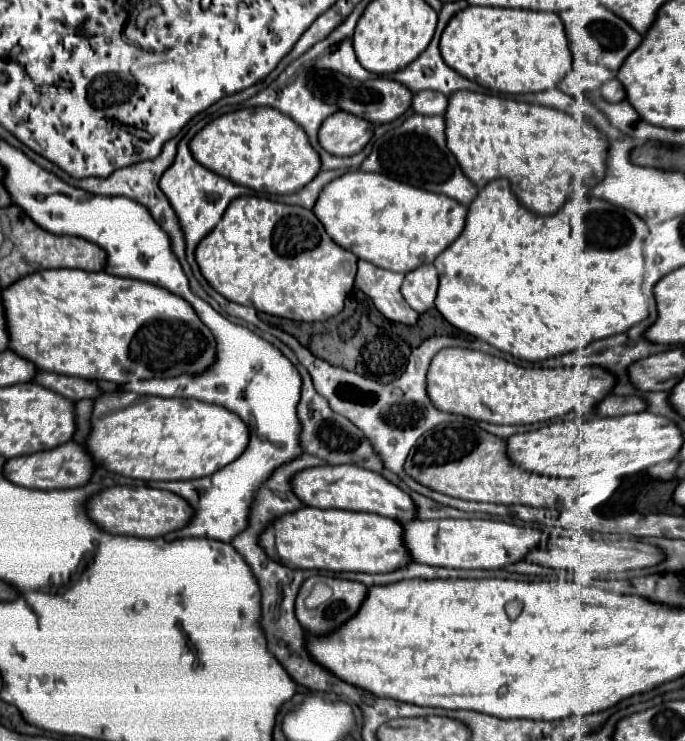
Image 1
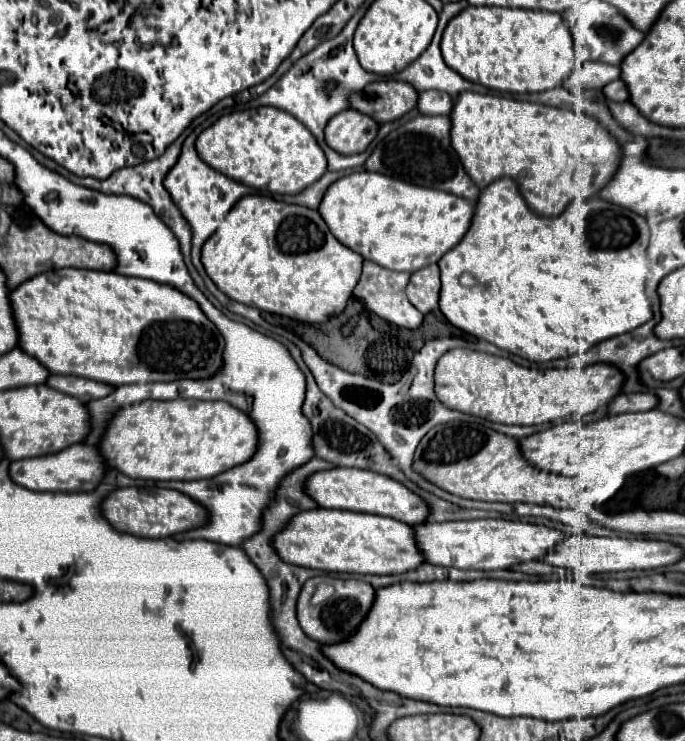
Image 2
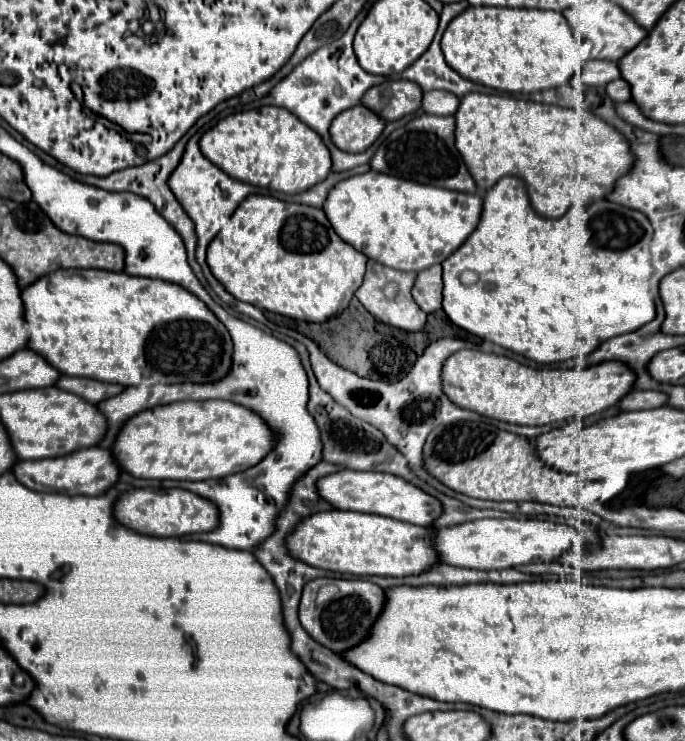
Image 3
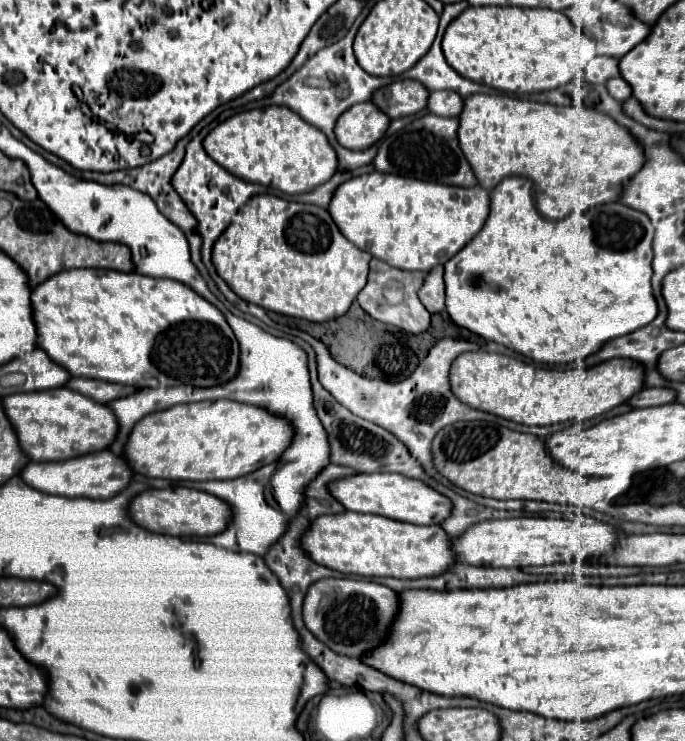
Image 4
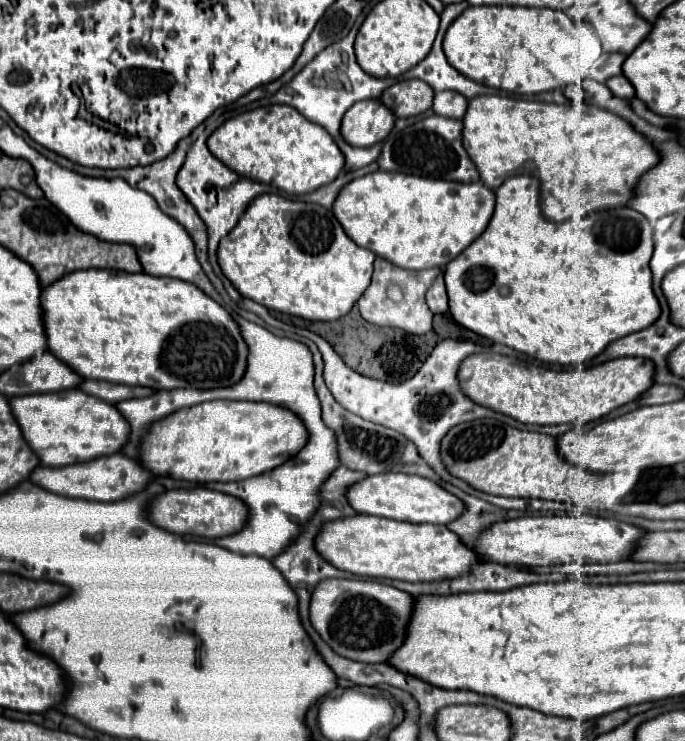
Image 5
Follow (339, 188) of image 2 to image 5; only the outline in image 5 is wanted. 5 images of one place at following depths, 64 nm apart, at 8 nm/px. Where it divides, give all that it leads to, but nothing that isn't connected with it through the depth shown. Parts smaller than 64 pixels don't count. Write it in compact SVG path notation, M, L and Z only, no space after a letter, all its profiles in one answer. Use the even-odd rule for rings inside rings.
M376 170L348 182L334 200L332 212L344 232L362 248L406 268L444 268L488 226L496 196L482 182L462 184Z

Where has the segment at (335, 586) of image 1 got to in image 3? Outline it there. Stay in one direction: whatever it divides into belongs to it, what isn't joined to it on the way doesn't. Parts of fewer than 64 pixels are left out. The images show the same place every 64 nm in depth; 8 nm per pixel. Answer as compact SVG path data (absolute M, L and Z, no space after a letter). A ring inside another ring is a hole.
M316 578L304 586L302 600L300 600L300 624L318 644L332 648L332 652L342 652L342 650L348 650L348 648L360 644L368 636L370 626L378 618L382 606L384 606L384 590L368 580ZM324 584L336 584L338 594L326 606L320 608L320 606L316 606L316 594L318 594L318 588Z

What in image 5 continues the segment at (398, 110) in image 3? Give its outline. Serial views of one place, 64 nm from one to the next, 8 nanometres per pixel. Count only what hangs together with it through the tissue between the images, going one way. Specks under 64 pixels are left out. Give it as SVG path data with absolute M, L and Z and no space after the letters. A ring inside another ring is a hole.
M400 80L382 92L380 102L396 118L408 118L408 116L418 116L430 110L432 98L434 98L434 90L426 82Z

